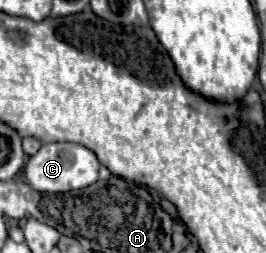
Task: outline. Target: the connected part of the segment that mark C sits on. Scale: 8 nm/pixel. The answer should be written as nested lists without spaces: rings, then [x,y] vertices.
[[[46,143],[40,147],[36,155],[32,155],[24,167],[26,179],[32,185],[32,189],[40,193],[66,193],[76,191],[92,185],[98,179],[100,163],[96,155],[86,149],[84,145],[76,143]]]

